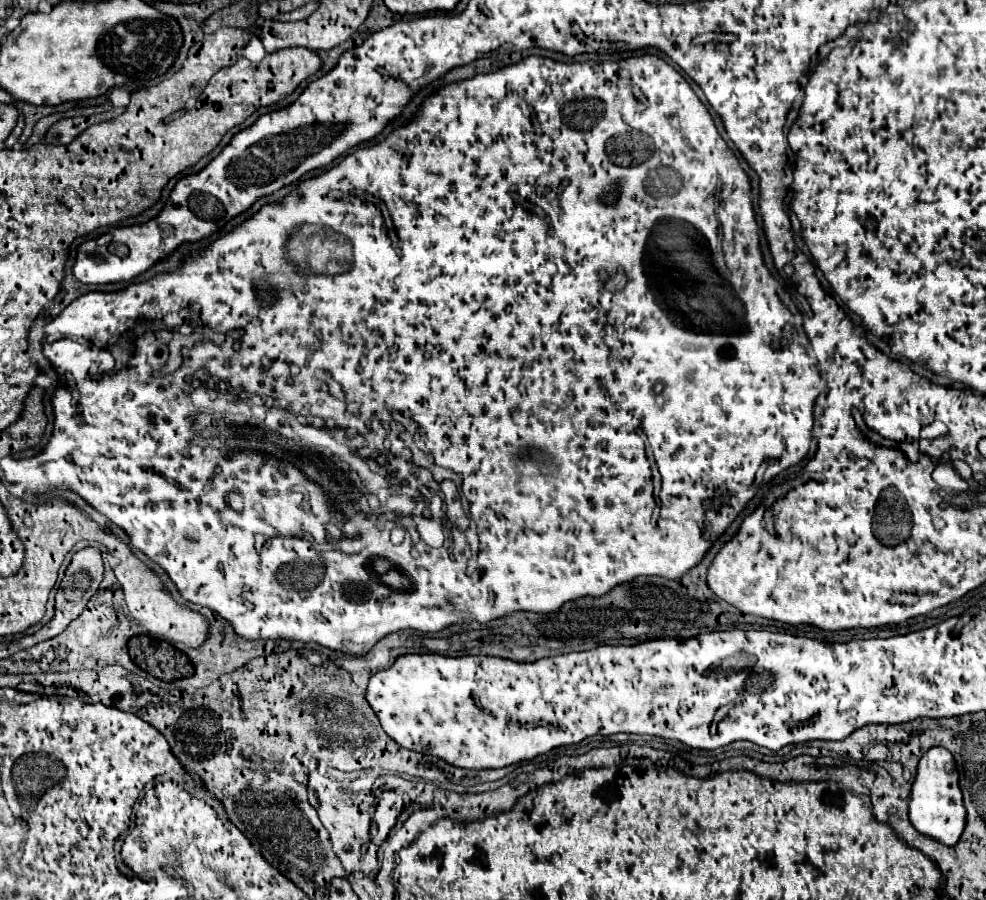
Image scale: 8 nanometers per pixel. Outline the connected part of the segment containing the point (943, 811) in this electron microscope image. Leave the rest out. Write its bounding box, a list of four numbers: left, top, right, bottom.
[908,746,966,846]

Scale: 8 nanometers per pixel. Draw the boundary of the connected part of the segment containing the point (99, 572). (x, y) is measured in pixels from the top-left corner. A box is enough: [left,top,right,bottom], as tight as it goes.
[42,548,104,636]

